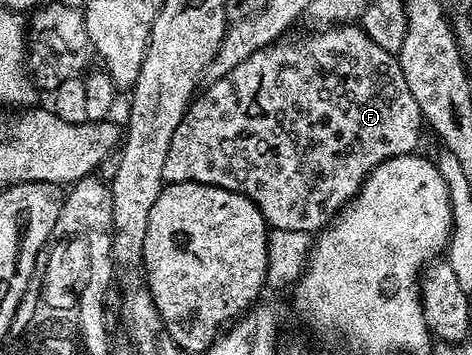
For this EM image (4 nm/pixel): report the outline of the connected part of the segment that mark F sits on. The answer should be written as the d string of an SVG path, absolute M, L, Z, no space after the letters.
M356 23L325 26L313 31L317 32L311 33L310 36L297 36L294 40L281 38L276 43L269 44L255 54L251 54L251 58L239 62L239 66L235 66L231 74L212 81L208 85L209 89L205 93L202 91L190 103L167 150L164 179L168 183L210 184L216 188L241 192L248 200L257 204L270 229L316 234L321 229L329 227L329 221L356 196L361 184L375 170L375 166L379 166L384 160L390 160L396 156L408 156L418 151L417 143L421 140L423 121L419 102L415 102L415 94L411 94L411 86L407 86L407 78L403 78L400 59L394 53L377 45Z

